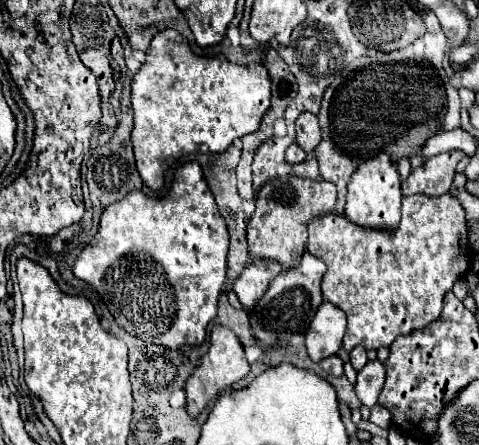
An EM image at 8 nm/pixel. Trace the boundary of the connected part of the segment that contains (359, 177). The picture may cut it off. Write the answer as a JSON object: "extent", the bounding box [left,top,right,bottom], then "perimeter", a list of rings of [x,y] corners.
{"extent":[344,152,402,228],"perimeter":[[[380,152],[374,158],[364,160],[352,174],[348,182],[344,214],[360,226],[396,228],[396,224],[400,222],[400,204],[402,204],[402,192],[396,164],[390,160],[390,154]]]}

